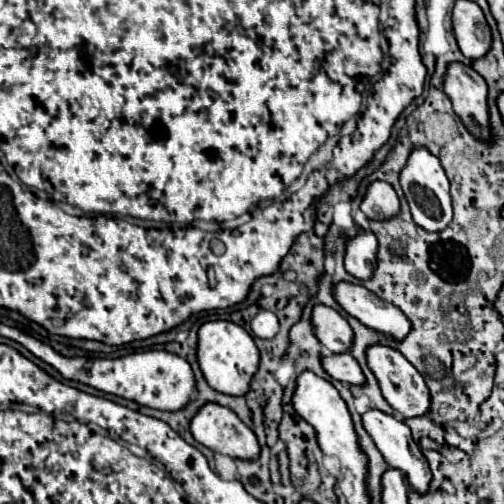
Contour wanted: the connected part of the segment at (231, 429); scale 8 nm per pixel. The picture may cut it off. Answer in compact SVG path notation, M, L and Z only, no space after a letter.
M204 403L190 421L190 431L198 443L236 459L256 459L258 439L238 415L218 403Z

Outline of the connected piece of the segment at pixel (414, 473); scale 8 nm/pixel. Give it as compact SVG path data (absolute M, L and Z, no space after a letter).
M370 409L362 415L362 423L364 423L364 429L368 431L368 435L374 439L378 451L384 455L388 467L394 467L394 469L400 469L404 475L406 475L406 481L410 487L414 487L416 491L424 493L428 491L428 483L432 479L432 473L430 473L430 467L428 467L428 461L424 459L422 451L418 449L418 445L412 441L412 435L410 435L410 427L404 423L404 421L398 421L394 419L392 415L380 411L380 409Z

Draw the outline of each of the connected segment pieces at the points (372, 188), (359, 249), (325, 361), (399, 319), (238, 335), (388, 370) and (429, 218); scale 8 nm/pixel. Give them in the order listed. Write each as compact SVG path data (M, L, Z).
M374 181L366 187L366 195L360 203L360 209L368 219L390 219L400 211L398 195L390 183Z
M360 229L358 235L346 239L346 253L344 253L346 271L358 279L370 279L376 267L376 247L378 241L374 233L366 229Z
M322 353L320 355L320 363L322 363L324 371L332 379L338 379L338 381L348 383L348 385L360 385L360 383L364 383L362 369L360 369L360 365L356 363L356 359L350 353L344 353L344 355Z
M338 281L332 285L332 295L348 315L376 331L388 333L398 341L404 339L410 331L410 321L402 315L402 311L392 303L382 301L364 285Z
M208 321L200 325L196 357L208 385L226 395L244 395L260 361L258 349L248 331L232 321Z
M376 343L376 345L370 345L366 349L366 361L368 361L368 367L372 369L372 373L376 375L378 383L380 383L384 399L390 403L392 409L400 411L406 419L416 417L416 415L424 415L428 411L428 407L430 407L428 387L424 383L422 375L410 365L410 361L400 351L396 351L394 347Z
M414 147L410 151L410 157L400 171L400 185L402 185L404 197L410 205L416 225L424 227L426 231L440 231L450 225L452 205L450 205L450 193L448 193L448 177L438 157L432 155L428 147Z

